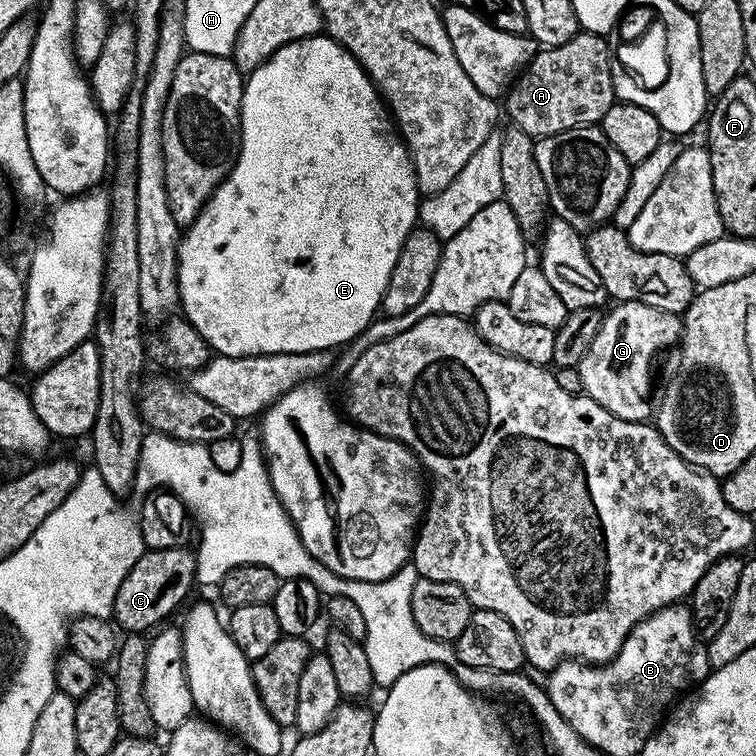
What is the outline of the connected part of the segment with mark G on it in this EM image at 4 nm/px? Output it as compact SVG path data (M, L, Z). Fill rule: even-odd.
M626 300L615 305L612 313L600 321L598 334L590 342L590 350L579 362L583 395L598 402L607 412L623 420L644 422L653 415L652 359L664 344L675 345L682 331L677 313L663 312L642 302Z

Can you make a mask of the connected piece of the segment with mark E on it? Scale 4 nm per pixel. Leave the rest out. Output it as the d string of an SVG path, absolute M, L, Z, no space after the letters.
M327 34L307 36L305 40L295 40L278 49L269 60L259 64L247 77L244 85L244 97L242 98L242 110L240 111L240 153L236 155L236 162L232 165L232 171L228 173L228 179L220 183L214 190L214 194L201 208L198 218L193 224L187 225L186 231L180 238L180 249L178 250L178 290L180 291L179 307L184 308L183 315L189 324L198 330L200 337L208 343L213 353L222 356L269 356L273 352L313 352L314 350L336 350L341 346L351 343L355 336L377 315L378 309L384 302L384 291L390 282L390 274L394 270L394 262L398 262L398 254L402 250L402 242L411 234L413 228L417 227L420 215L420 204L422 193L408 148L372 80L364 73L364 67L347 52L342 45Z

